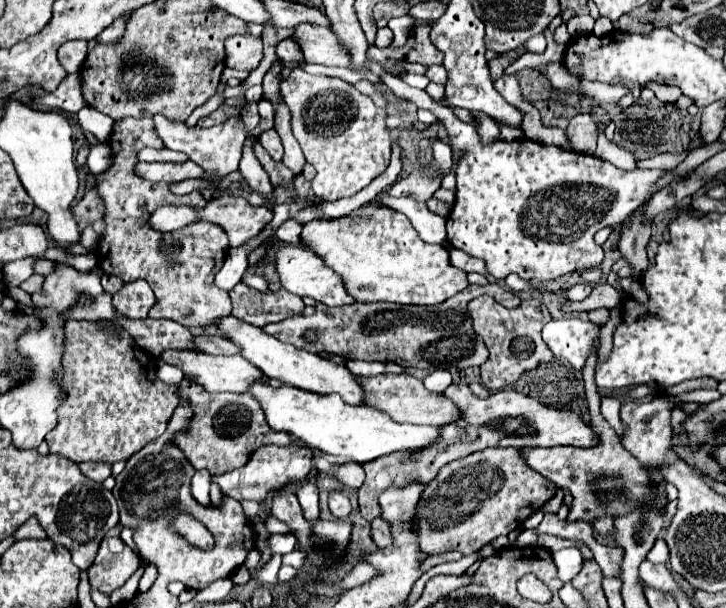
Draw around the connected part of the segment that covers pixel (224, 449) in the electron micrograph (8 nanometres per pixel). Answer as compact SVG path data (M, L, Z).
M181 381L179 387L181 399L191 401L193 419L189 423L189 431L179 433L175 443L187 455L195 469L207 469L209 473L227 473L247 463L247 455L255 453L261 445L291 445L293 439L289 433L277 433L269 429L265 421L265 413L261 413L261 405L253 395L237 395L237 393L207 393L197 383Z

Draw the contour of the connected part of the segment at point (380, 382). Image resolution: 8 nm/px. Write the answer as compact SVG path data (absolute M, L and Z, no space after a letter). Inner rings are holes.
M385 373L385 375L375 375L375 377L357 377L357 381L361 381L361 385L365 387L367 403L375 409L383 409L399 423L443 427L443 425L449 425L461 417L461 411L457 409L457 405L453 405L453 401L449 401L443 393L427 391L423 387L421 379L417 379L413 375Z

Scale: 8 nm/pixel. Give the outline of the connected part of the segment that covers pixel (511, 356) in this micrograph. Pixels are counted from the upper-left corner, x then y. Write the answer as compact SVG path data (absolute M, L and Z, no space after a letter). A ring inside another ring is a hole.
M481 295L469 303L469 311L473 317L475 333L483 337L491 355L489 361L481 365L483 385L491 391L499 391L519 379L521 373L539 367L541 363L549 363L553 359L553 351L541 339L541 329L551 321L549 311L537 299L521 301L517 309L505 309L493 297Z

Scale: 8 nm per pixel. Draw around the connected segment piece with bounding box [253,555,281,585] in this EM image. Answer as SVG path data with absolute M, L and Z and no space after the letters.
M275 555L275 557L271 557L271 561L269 561L261 571L257 571L257 573L253 575L253 579L257 579L261 585L279 583L279 581L277 581L277 571L279 571L279 567L281 567L281 559L279 559L279 555Z

